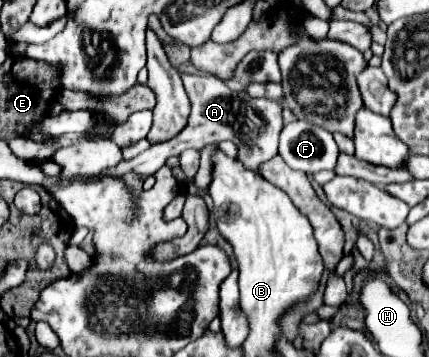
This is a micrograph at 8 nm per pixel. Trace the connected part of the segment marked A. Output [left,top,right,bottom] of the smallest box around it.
[103,72,283,178]

